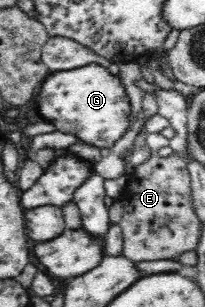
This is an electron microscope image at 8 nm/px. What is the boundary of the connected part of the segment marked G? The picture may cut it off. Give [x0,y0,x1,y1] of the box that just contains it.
[38,63,131,149]

